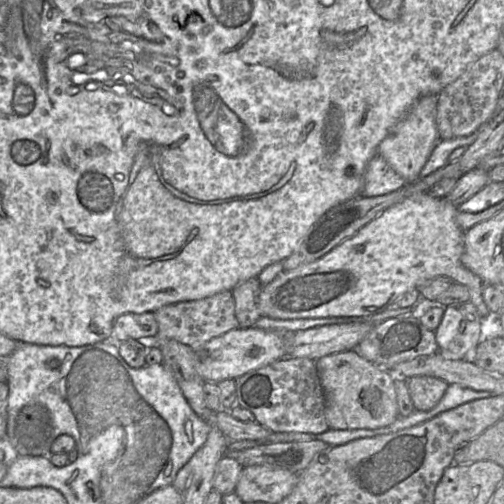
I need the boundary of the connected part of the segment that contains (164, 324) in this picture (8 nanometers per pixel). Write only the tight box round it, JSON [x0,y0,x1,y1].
[154,291,238,350]

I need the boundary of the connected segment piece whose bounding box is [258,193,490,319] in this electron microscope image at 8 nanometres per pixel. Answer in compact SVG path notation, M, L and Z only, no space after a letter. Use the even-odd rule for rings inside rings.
M428 193L408 197L387 209L344 240L324 256L290 271L280 272L270 283L261 286L258 307L261 316L276 319L369 317L394 308L394 302L410 289L436 276L448 276L455 283L466 286L470 302L479 316L490 313L482 298L482 280L461 262L464 251L463 231L456 221L455 207L446 198L436 198Z

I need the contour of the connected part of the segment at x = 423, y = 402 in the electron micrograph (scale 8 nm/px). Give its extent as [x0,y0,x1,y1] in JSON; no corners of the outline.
[406,376,449,412]

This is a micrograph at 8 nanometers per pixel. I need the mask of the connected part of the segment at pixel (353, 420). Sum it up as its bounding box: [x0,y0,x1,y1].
[316,348,399,429]

